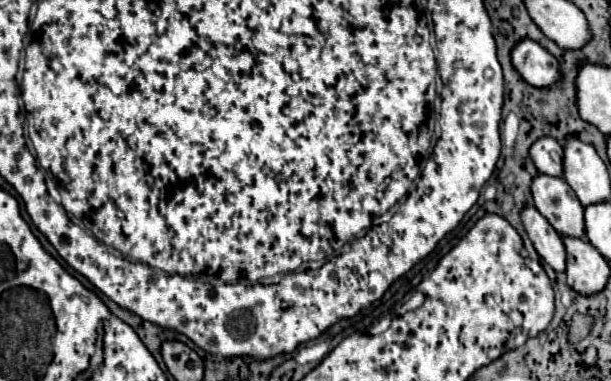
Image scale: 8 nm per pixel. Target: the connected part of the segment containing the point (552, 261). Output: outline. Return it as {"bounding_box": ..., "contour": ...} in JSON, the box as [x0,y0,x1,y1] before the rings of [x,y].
{"bounding_box":[520,202,566,272],"contour":[[[532,202],[522,208],[520,218],[522,218],[524,230],[526,230],[528,238],[532,240],[536,252],[556,272],[564,272],[564,268],[566,268],[566,252],[564,252],[564,244],[560,240],[560,234],[548,224],[548,220],[536,210],[536,206]]]}

